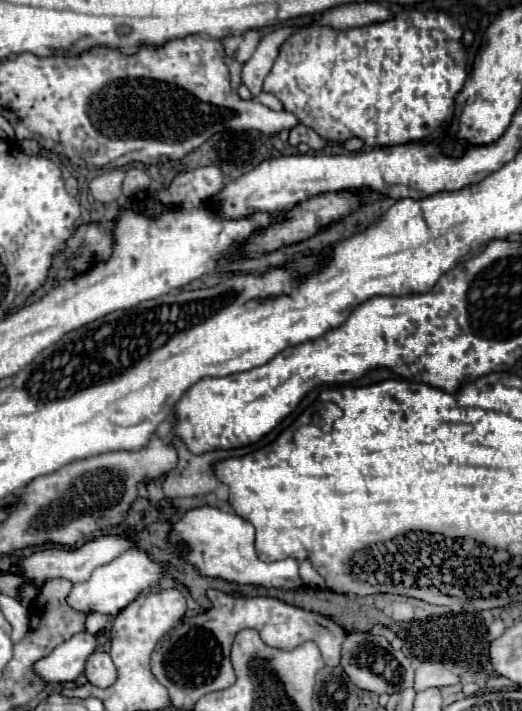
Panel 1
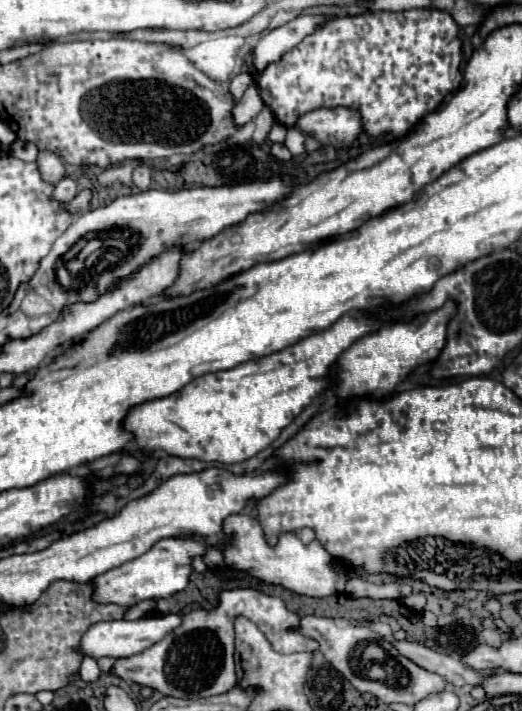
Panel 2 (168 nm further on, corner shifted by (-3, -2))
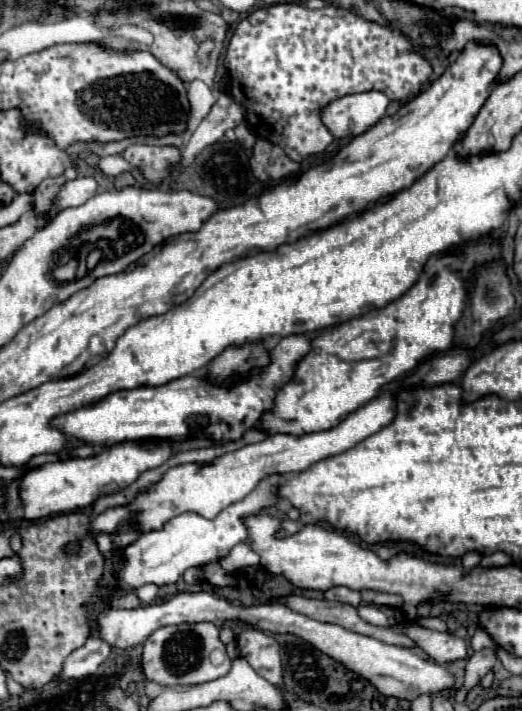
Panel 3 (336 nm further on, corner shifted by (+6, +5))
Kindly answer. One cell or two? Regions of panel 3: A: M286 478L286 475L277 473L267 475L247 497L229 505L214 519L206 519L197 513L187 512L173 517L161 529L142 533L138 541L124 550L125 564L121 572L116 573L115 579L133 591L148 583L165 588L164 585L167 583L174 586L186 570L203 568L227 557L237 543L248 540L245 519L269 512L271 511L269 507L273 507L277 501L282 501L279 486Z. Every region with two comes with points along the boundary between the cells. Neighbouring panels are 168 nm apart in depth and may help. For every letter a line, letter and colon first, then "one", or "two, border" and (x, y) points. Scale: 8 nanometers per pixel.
A: one

